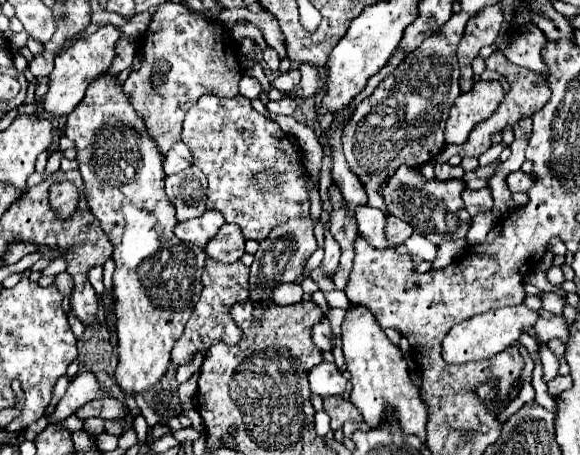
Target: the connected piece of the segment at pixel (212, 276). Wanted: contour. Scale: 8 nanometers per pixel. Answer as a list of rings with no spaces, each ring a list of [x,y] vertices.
[[[207,259],[205,269],[203,269],[203,277],[201,277],[201,281],[203,281],[201,299],[195,305],[193,315],[187,321],[183,335],[175,341],[173,351],[171,351],[171,361],[175,365],[189,363],[197,349],[205,349],[207,351],[211,343],[225,341],[225,343],[233,345],[233,343],[237,343],[237,339],[241,339],[241,331],[235,329],[235,323],[229,319],[229,307],[233,303],[247,301],[247,297],[249,297],[247,279],[249,279],[249,267],[245,267],[241,261],[225,265],[225,263],[217,263],[215,259]]]

